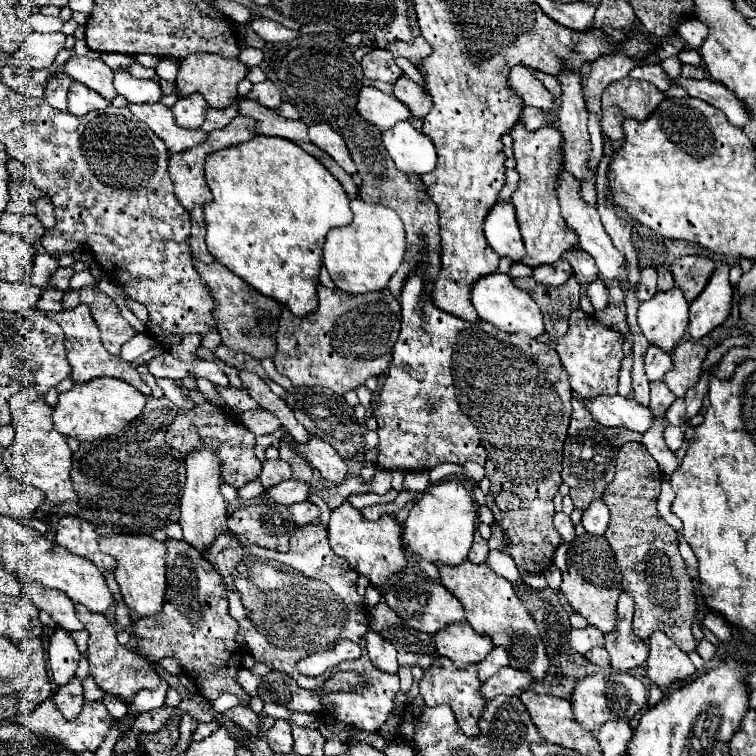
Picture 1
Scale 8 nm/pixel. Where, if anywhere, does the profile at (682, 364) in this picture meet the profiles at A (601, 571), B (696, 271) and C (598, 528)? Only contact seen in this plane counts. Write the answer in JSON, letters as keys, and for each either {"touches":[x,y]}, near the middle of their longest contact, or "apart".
{"A":"apart","B":"apart","C":"apart"}

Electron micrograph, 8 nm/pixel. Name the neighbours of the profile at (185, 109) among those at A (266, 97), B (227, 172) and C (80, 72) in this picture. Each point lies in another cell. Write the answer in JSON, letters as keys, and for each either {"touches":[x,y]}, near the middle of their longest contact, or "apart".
{"A":"apart","B":"apart","C":"apart"}

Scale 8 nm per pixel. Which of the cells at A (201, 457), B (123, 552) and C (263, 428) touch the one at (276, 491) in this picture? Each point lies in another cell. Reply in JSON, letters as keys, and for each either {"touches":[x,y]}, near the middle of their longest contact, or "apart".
{"A":"apart","B":"apart","C":"apart"}

